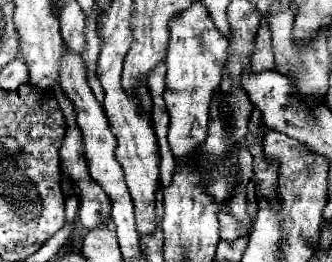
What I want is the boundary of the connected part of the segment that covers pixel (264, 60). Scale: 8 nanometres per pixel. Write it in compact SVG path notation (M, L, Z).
M261 22L257 38L255 38L255 52L253 52L253 58L251 58L251 70L253 72L275 70L273 50L271 50L271 32L265 26L265 22Z

